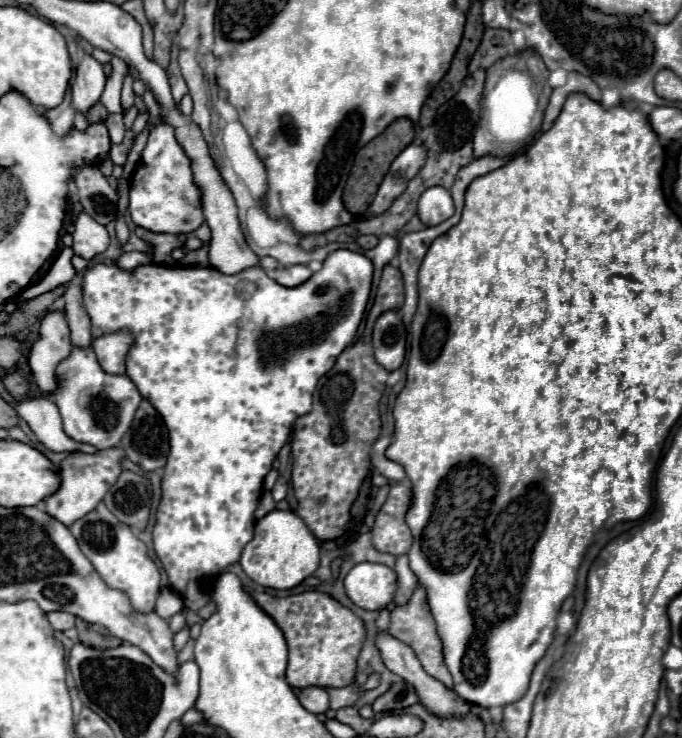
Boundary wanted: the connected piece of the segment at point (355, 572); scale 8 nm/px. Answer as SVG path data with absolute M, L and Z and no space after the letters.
M361 562L345 576L347 596L365 610L383 610L395 596L395 570L385 564Z

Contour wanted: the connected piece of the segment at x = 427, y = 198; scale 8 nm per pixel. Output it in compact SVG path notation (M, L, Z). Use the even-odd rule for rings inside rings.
M441 186L427 188L417 206L417 216L425 226L437 226L439 222L447 220L453 216L453 198L449 190Z

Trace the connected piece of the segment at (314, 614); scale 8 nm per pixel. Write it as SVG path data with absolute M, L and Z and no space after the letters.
M309 590L285 598L275 598L267 592L251 594L285 634L289 646L289 666L285 678L293 688L339 688L353 682L357 656L365 640L365 626L361 618L357 618L349 608L341 606L335 598L319 590Z

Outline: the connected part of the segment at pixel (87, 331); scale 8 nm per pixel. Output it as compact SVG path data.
M77 280L69 282L69 288L63 294L63 300L65 300L65 318L71 330L71 344L79 348L89 348L93 342L91 320L81 304L81 288Z

